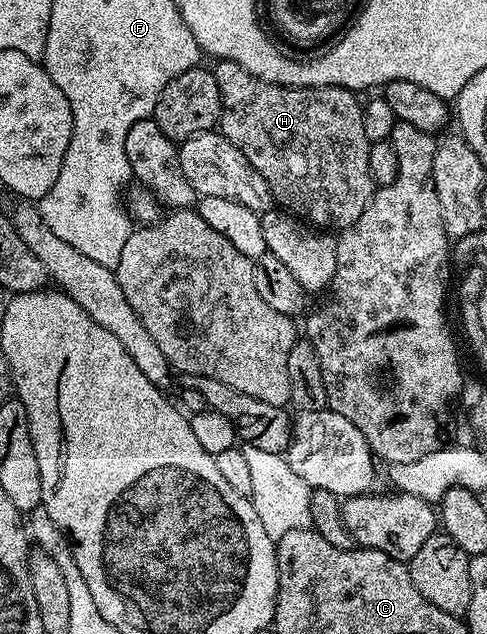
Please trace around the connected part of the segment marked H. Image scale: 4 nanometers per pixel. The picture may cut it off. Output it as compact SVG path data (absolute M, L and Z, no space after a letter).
M216 61L212 69L220 92L219 133L246 155L253 169L266 179L273 202L301 221L324 231L343 231L360 218L374 192L370 175L370 142L362 124L364 107L351 89L318 87L294 89L291 85L268 85L250 75L238 63Z

